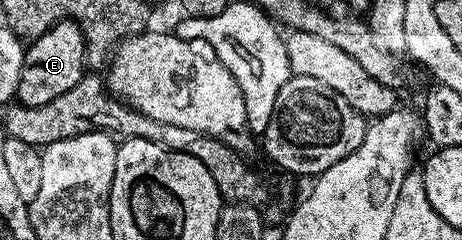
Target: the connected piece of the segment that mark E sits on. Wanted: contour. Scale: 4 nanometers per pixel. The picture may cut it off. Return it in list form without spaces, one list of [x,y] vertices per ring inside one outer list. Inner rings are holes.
[[[56,22],[50,30],[43,32],[43,36],[28,43],[23,60],[23,73],[17,81],[16,101],[22,106],[51,104],[55,96],[71,92],[71,88],[75,88],[75,84],[79,84],[79,80],[84,78],[86,73],[85,33],[77,22]]]

